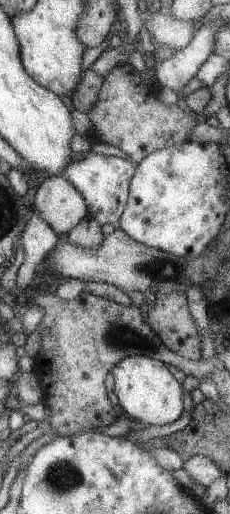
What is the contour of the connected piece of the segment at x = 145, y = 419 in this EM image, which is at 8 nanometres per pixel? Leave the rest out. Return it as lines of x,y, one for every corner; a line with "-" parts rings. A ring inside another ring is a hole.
126,355
111,368
114,378
113,393
118,398
117,408
129,420
139,421
143,426
162,425
179,418
183,411
183,389
171,375
167,365
159,359
145,355

